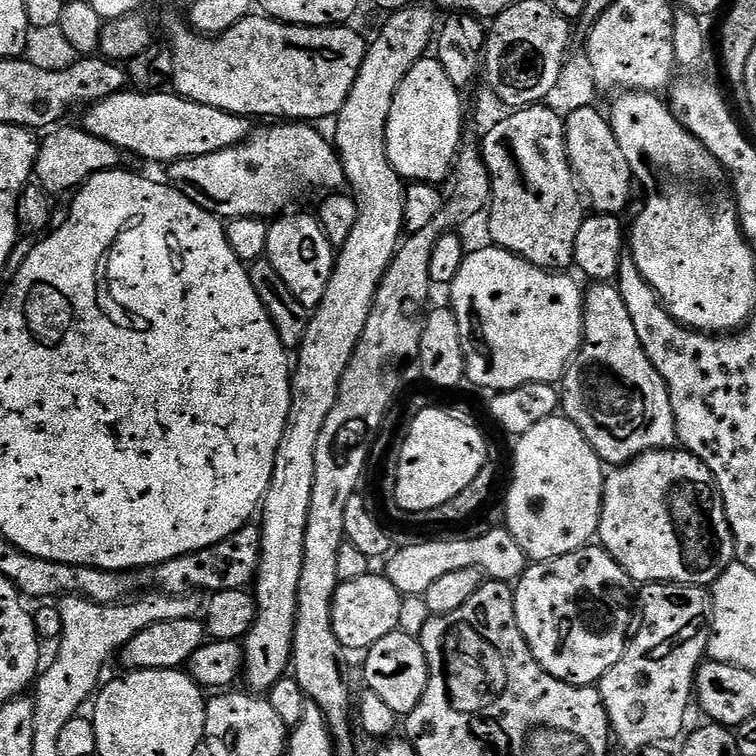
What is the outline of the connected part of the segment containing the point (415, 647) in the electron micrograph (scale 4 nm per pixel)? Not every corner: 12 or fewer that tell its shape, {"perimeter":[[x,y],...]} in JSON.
{"perimeter":[[399,630],[364,658],[367,691],[397,717],[422,702],[428,663]]}

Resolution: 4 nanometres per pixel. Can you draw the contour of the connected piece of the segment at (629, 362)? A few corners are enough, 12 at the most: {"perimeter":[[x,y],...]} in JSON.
{"perimeter":[[619,287],[584,292],[562,412],[605,465],[673,447],[666,382]]}

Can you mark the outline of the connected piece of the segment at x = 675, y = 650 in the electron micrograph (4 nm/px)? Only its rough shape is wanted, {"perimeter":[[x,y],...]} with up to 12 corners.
{"perimeter":[[645,584],[598,682],[632,754],[683,733],[712,633],[699,584]]}

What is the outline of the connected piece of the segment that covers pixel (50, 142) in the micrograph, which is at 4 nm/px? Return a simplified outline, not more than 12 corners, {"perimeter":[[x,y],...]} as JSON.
{"perimeter":[[83,128],[49,131],[35,179],[50,194],[73,191],[123,153]]}

